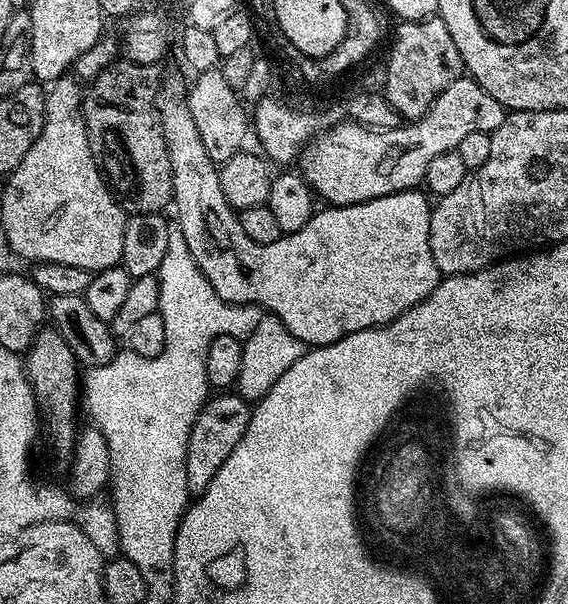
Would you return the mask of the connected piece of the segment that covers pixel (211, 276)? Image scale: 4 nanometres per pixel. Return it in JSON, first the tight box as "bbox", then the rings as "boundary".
{"bbox":[159,80,443,348],"boundary":[[[164,80],[159,92],[159,118],[167,141],[167,155],[171,157],[171,207],[177,210],[176,226],[183,233],[183,241],[187,241],[187,249],[191,249],[195,265],[199,265],[211,289],[225,303],[254,303],[262,312],[277,315],[301,343],[314,348],[331,345],[345,335],[368,327],[382,327],[423,301],[441,282],[443,276],[435,265],[435,257],[431,257],[431,203],[425,200],[424,190],[400,191],[346,207],[329,205],[324,208],[326,211],[314,213],[303,229],[282,234],[274,243],[256,243],[243,233],[238,212],[223,197],[221,172],[218,164],[207,157],[199,129],[195,129],[184,82]]]}

